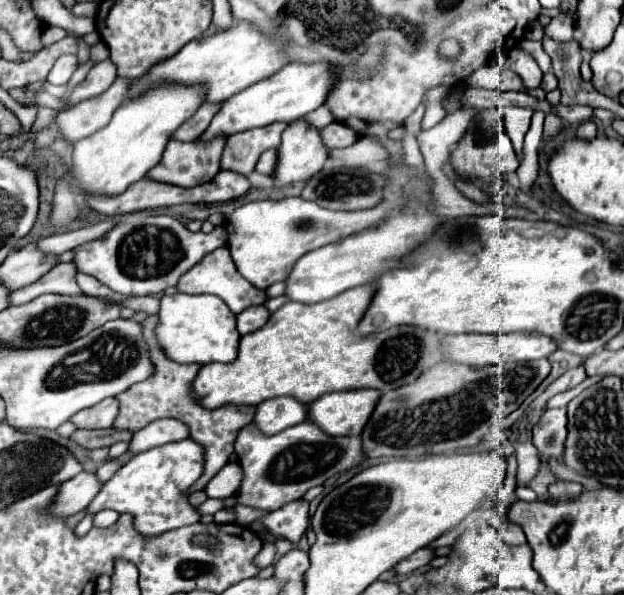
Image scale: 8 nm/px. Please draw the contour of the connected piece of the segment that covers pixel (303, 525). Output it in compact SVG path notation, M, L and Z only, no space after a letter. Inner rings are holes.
M299 498L275 512L269 512L265 518L265 526L269 526L273 534L297 544L309 526L309 502Z

